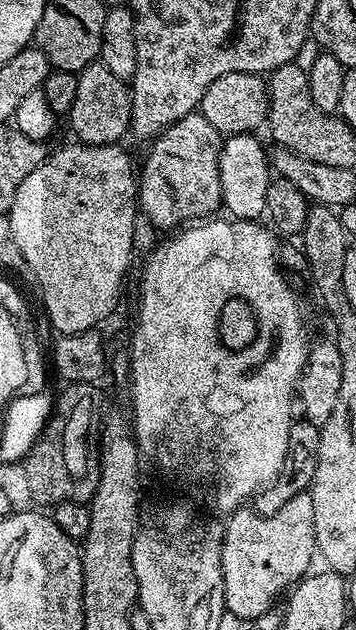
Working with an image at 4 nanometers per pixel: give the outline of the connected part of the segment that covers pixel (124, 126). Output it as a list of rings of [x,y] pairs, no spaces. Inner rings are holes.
[[[101,61],[82,69],[77,79],[76,100],[68,114],[75,138],[86,145],[117,144],[129,132],[130,119],[131,99],[127,82],[114,75]]]

